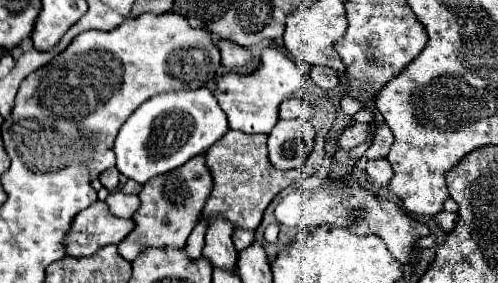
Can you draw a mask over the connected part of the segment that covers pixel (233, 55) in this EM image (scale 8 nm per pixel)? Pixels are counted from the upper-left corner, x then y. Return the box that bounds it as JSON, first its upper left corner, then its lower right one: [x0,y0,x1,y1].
[218,40,250,68]

